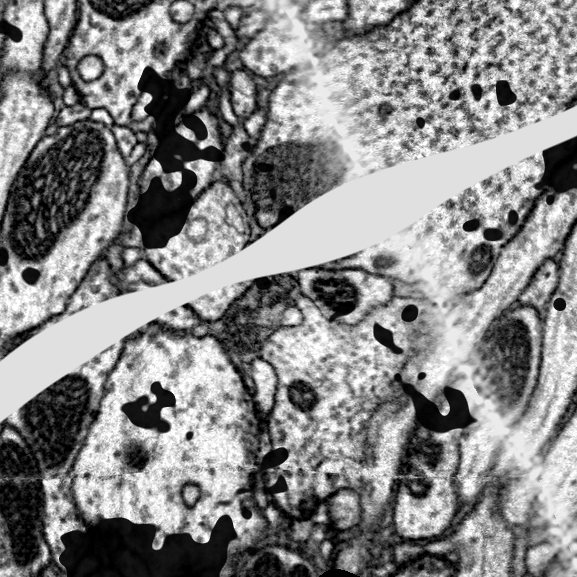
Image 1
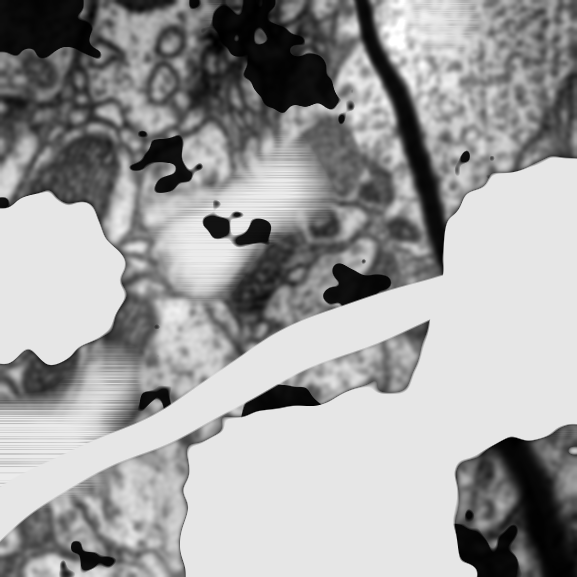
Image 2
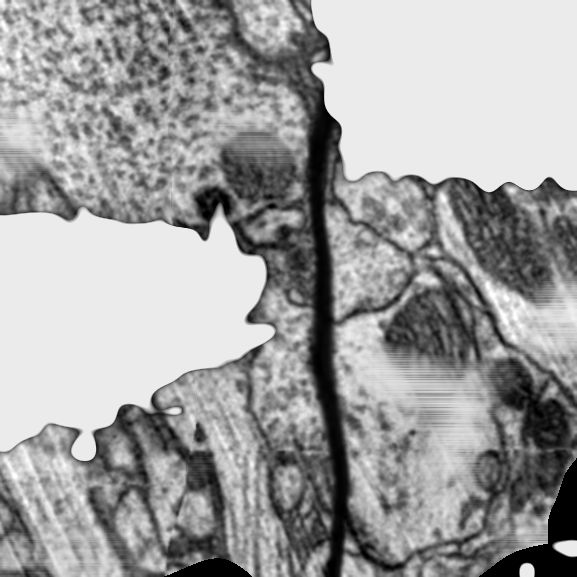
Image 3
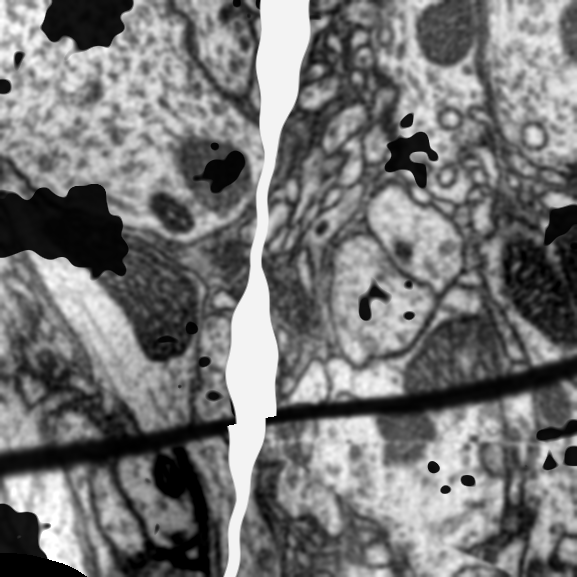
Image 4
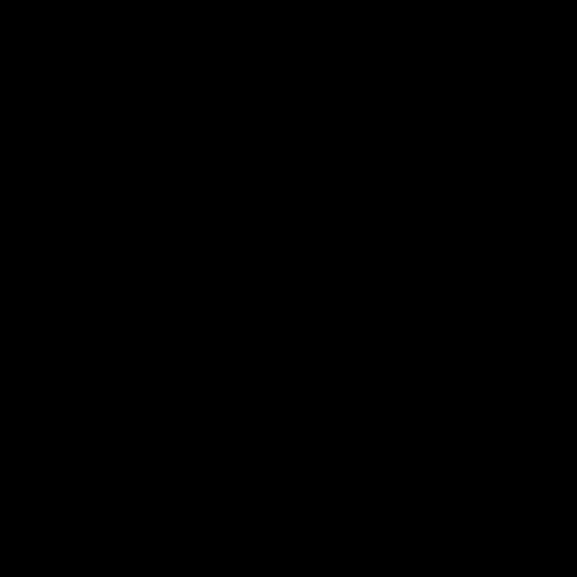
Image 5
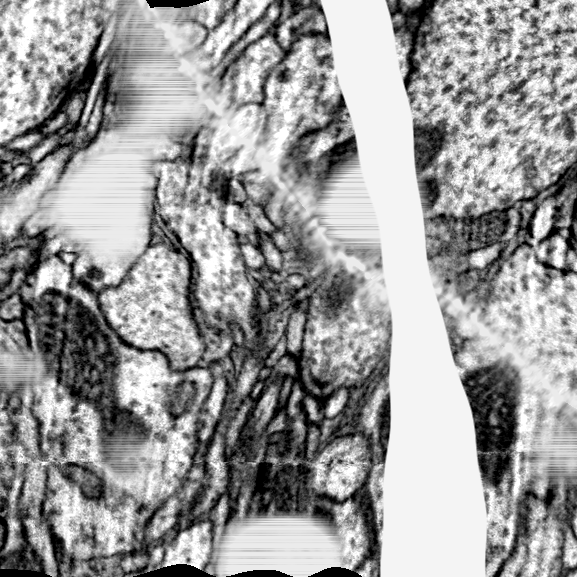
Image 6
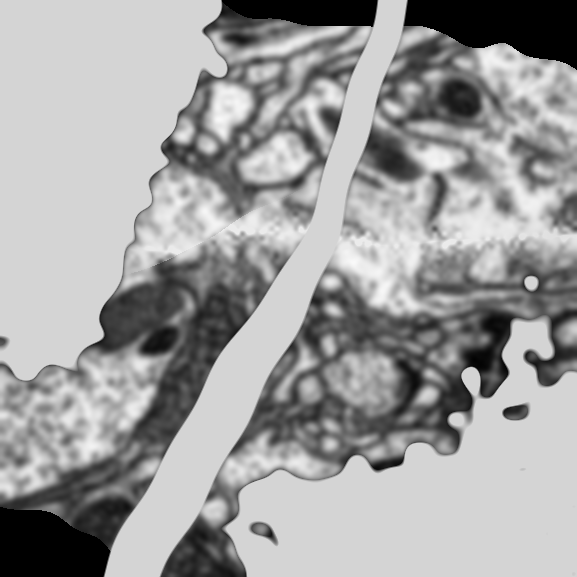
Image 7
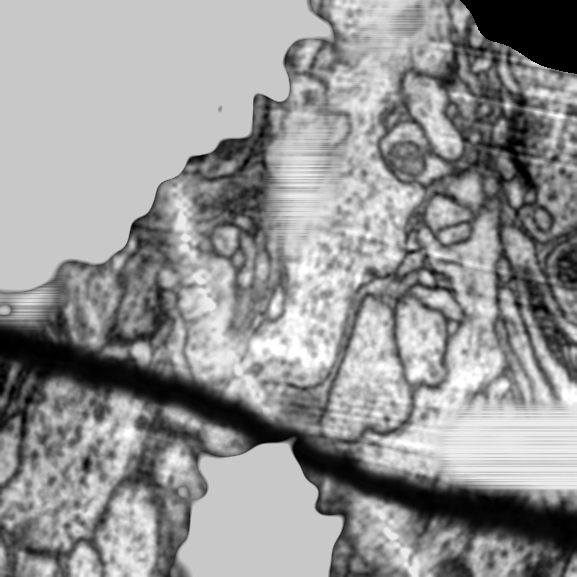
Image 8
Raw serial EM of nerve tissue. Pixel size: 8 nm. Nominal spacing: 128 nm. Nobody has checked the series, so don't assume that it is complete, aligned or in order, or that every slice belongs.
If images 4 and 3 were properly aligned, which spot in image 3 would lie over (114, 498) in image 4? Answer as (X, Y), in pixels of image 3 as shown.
(148, 543)

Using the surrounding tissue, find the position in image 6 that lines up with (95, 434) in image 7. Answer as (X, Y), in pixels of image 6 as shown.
(533, 158)

